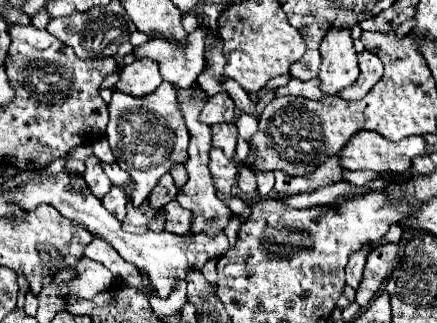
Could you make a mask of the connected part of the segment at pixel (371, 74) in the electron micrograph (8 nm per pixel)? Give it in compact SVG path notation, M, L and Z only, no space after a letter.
M363 50L359 54L359 70L361 70L361 74L359 74L357 82L351 84L349 88L345 88L345 92L339 94L341 98L345 98L345 100L361 100L383 76L381 60L375 54L367 52L367 50Z

